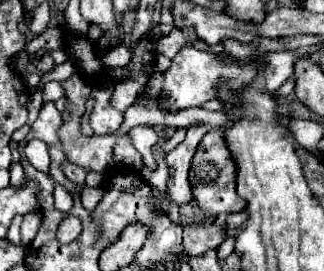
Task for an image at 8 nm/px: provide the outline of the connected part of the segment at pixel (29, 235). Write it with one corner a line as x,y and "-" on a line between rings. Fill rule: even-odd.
28,213
28,215
24,217
22,229
20,229
24,247
28,247
28,243
36,237
36,233
38,233
38,229
40,229
40,223
42,223
42,215
40,215
40,213

